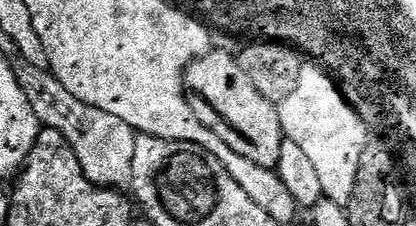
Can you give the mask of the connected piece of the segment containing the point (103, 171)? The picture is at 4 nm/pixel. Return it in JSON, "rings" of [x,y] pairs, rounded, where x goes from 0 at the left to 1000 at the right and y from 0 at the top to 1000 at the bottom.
{"rings":[[[50,274],[38,296],[38,336],[99,549],[139,571],[139,588],[168,624],[168,659],[178,659],[188,730],[197,730],[197,765],[207,765],[224,819],[315,832],[322,650],[332,611],[320,562],[303,553],[293,518],[274,518],[274,500],[255,500],[226,465],[207,465],[207,447],[188,447],[188,429],[159,398],[108,301]]]}

